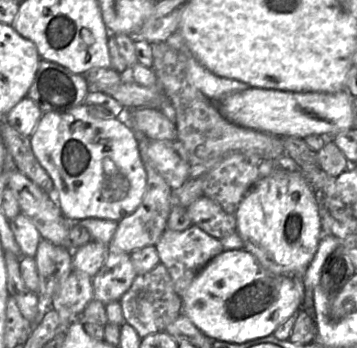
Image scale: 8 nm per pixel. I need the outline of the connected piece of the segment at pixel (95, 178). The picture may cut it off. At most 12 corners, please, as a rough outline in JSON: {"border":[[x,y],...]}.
{"border":[[44,112],[30,136],[70,222],[119,222],[147,173],[123,117]]}

